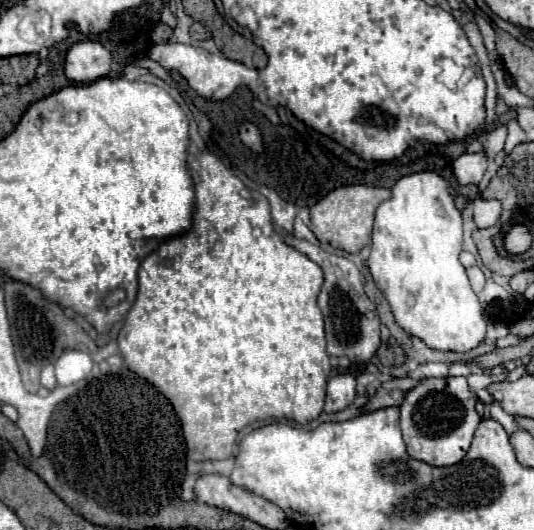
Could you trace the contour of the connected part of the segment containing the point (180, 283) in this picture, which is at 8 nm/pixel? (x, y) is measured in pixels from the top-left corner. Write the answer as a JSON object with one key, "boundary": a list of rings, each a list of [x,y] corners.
{"boundary":[[[200,152],[200,154],[190,154],[188,158],[188,170],[192,174],[194,186],[196,186],[196,212],[192,220],[192,228],[176,238],[170,238],[160,244],[158,250],[148,254],[138,270],[138,296],[134,306],[130,308],[126,322],[118,334],[118,348],[124,358],[124,364],[136,372],[140,378],[148,378],[174,406],[174,412],[178,414],[182,422],[182,434],[186,440],[188,448],[188,458],[206,462],[206,460],[224,460],[224,458],[234,458],[236,454],[236,438],[238,432],[248,426],[254,420],[266,420],[266,418],[276,418],[276,420],[294,420],[298,424],[308,424],[310,420],[316,420],[324,408],[324,396],[326,396],[326,380],[331,372],[331,364],[328,352],[326,352],[326,338],[324,338],[324,318],[322,312],[316,304],[318,292],[322,288],[322,268],[312,262],[308,256],[300,254],[298,250],[290,248],[288,244],[282,242],[282,238],[276,234],[270,218],[270,206],[268,200],[254,192],[248,190],[240,178],[234,176],[232,170],[228,170],[218,156],[212,152]]]}

